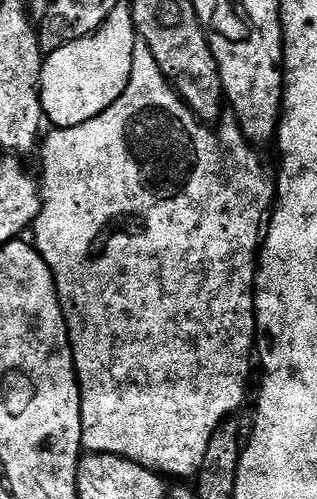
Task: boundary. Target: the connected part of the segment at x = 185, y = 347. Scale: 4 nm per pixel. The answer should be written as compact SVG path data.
M138 41L134 45L134 65L130 73L130 81L126 85L122 97L118 97L118 101L114 101L114 105L110 105L102 113L98 113L98 117L94 117L82 125L49 130L49 135L47 132L47 134L43 136L42 146L38 151L41 171L39 171L39 174L42 176L42 202L40 212L38 213L34 226L31 228L30 235L34 240L36 252L43 257L46 265L50 265L52 276L56 282L56 292L60 298L62 309L64 310L64 320L68 326L68 339L72 343L72 356L74 357L74 365L76 366L76 380L80 386L83 450L94 455L117 455L123 459L134 461L143 467L148 467L164 477L169 477L168 475L195 476L202 465L202 461L206 457L206 449L210 445L210 437L212 434L219 429L225 419L235 416L237 414L236 410L243 405L244 394L248 391L248 374L252 371L252 363L254 367L253 356L251 359L248 354L250 354L251 351L253 354L254 348L256 347L256 297L254 288L256 286L258 252L262 246L262 228L265 226L266 216L269 214L270 208L273 206L276 198L278 183L274 178L273 172L271 175L271 173L264 168L264 163L260 160L259 153L256 152L259 150L248 142L248 138L242 133L239 125L237 125L235 121L227 122L228 123L221 122L219 124L219 127L221 126L219 139L219 137L212 132L213 128L201 123L200 120L197 119L196 114L181 101L180 96L176 94L176 90L172 88L167 77L158 69L158 61L154 61L154 53L150 53L150 49L143 41Z

